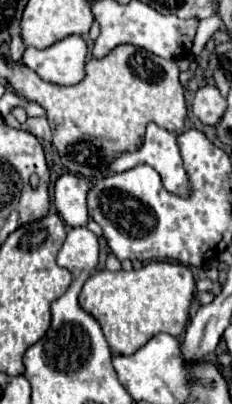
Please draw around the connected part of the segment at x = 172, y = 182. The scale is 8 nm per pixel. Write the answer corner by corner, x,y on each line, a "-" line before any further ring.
150,123
146,129
146,139
140,149
132,153
122,153
110,163
112,173
122,173
128,171
140,163
148,163
154,167
160,177
162,185
166,191
180,195
180,197
190,197
190,179
188,173
182,165
182,157
176,145
176,135

